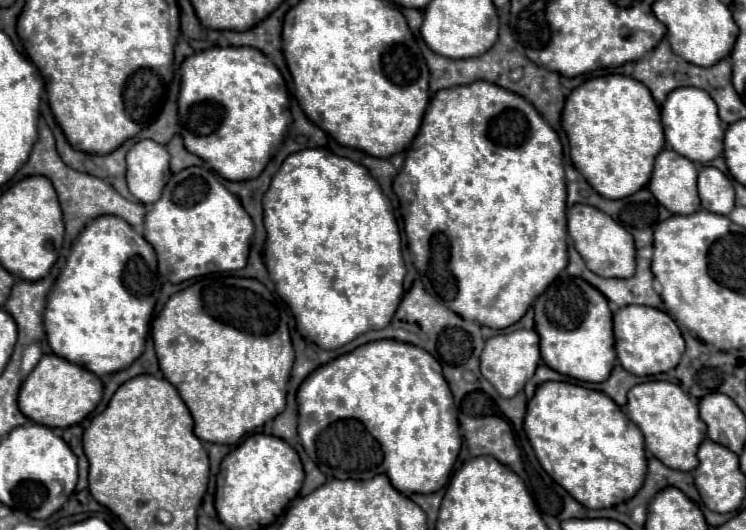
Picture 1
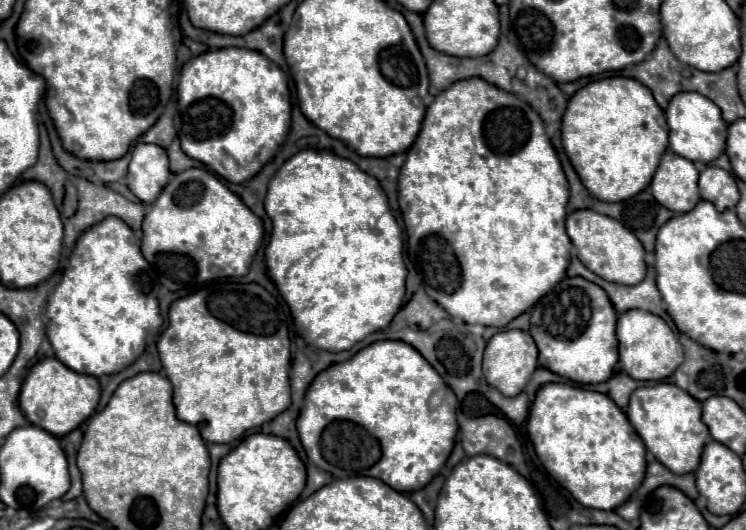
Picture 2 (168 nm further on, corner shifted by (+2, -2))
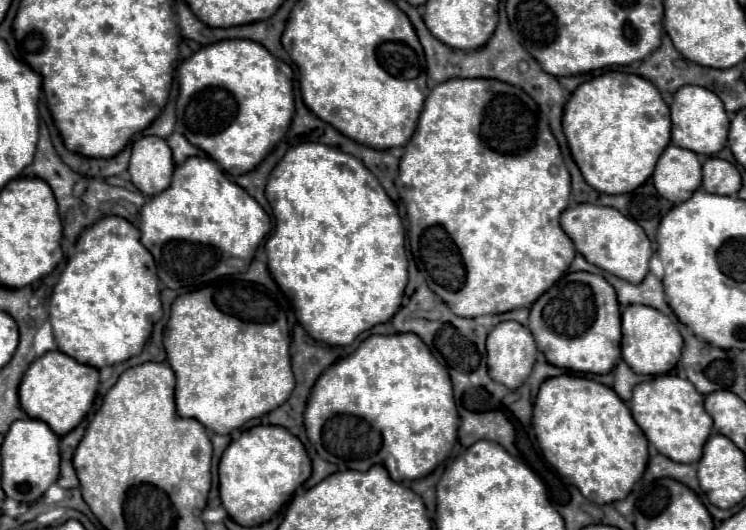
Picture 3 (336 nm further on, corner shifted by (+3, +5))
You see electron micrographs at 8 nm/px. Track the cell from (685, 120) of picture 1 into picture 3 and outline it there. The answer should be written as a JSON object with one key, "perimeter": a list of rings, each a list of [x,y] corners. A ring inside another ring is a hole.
{"perimeter":[[[685,85],[673,95],[671,103],[671,141],[683,149],[689,149],[693,153],[701,155],[713,155],[721,151],[727,143],[729,133],[729,117],[723,109],[723,101],[709,89],[697,87],[697,85]]]}

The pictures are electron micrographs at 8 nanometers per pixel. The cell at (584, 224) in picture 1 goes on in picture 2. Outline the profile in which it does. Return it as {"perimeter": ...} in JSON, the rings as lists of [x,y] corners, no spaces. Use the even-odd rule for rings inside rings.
{"perimeter":[[[574,210],[566,218],[566,232],[578,252],[578,260],[596,276],[616,284],[638,284],[644,278],[644,248],[618,220],[598,214],[594,210]]]}

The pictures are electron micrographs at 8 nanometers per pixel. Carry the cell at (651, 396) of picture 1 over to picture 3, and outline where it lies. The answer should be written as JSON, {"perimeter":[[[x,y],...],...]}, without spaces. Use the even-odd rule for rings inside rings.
{"perimeter":[[[661,375],[639,383],[633,389],[629,407],[637,425],[643,429],[645,437],[657,447],[659,453],[679,463],[697,463],[703,455],[703,445],[713,429],[713,419],[705,411],[703,399],[705,397],[691,385],[691,381],[677,375]]]}

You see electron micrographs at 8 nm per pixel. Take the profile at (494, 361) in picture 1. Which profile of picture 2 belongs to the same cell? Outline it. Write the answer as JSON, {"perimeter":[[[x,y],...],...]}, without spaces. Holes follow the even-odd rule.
{"perimeter":[[[524,330],[498,332],[486,344],[482,372],[488,380],[488,384],[498,388],[504,396],[518,396],[524,390],[524,386],[530,380],[536,366],[538,366],[538,350],[536,350],[536,344],[534,344],[532,336]]]}

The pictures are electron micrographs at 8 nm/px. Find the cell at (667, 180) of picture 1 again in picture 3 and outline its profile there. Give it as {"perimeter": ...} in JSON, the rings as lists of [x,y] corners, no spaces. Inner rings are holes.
{"perimeter":[[[669,145],[657,161],[653,173],[655,189],[671,203],[683,203],[701,187],[701,163],[697,153]]]}

